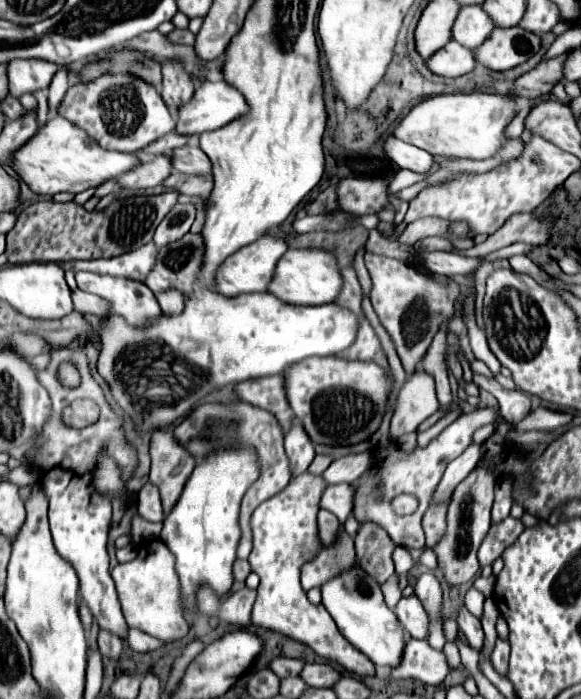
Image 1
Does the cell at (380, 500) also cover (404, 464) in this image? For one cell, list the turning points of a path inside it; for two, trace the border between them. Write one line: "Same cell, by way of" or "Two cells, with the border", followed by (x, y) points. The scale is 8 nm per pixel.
Same cell, by way of (388, 484)

